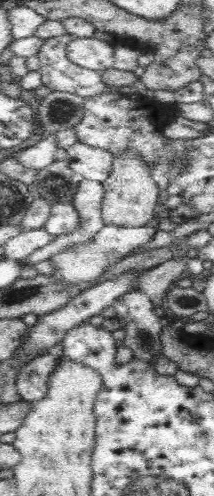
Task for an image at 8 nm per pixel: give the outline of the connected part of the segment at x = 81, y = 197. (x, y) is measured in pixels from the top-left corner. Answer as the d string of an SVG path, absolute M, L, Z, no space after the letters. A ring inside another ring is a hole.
M88 179L81 180L71 203L74 211L78 214L78 227L68 233L53 236L50 243L34 251L32 255L28 255L21 265L35 265L40 261L51 259L54 255L58 255L74 245L90 243L90 239L100 231L104 223L101 213L103 195L104 191L99 182Z

